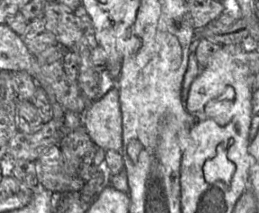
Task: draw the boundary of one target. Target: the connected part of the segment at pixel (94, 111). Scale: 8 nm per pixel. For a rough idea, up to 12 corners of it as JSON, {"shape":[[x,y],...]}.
{"shape":[[117,86],[87,107],[82,125],[97,148],[121,152]]}

